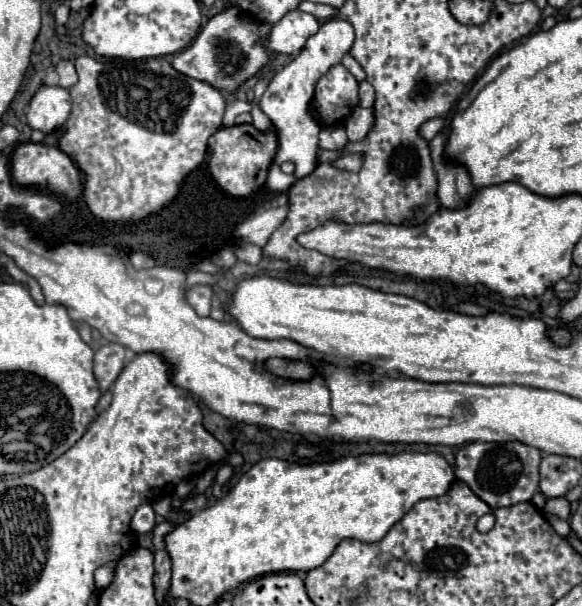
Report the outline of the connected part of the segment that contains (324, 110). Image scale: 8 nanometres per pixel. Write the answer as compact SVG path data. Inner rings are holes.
M334 64L318 82L308 106L310 116L322 126L344 122L358 106L358 82L342 66Z

